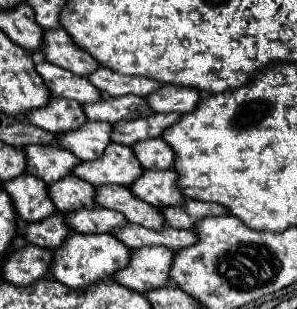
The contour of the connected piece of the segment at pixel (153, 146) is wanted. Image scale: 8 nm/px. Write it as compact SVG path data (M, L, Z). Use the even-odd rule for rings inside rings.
M143 139L131 145L143 169L173 169L175 153L163 139Z

